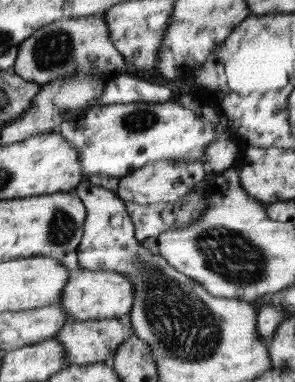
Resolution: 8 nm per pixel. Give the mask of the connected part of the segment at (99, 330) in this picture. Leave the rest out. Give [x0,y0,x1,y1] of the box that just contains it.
[54,318,132,366]

